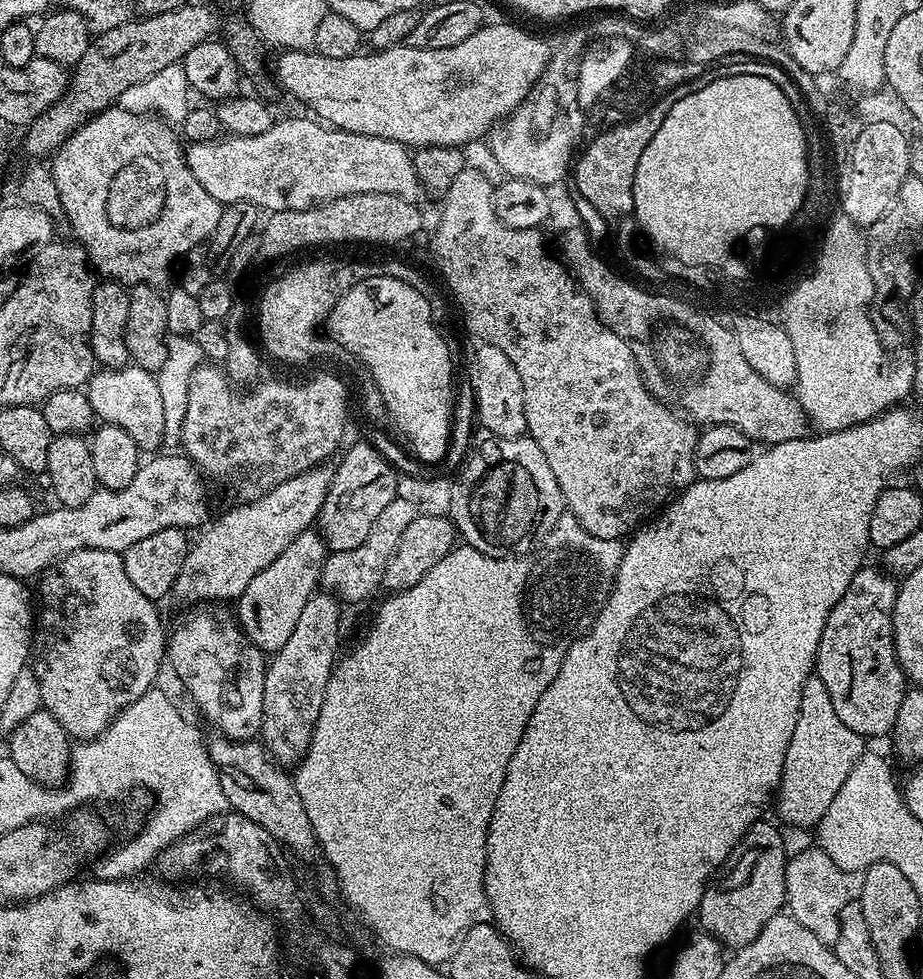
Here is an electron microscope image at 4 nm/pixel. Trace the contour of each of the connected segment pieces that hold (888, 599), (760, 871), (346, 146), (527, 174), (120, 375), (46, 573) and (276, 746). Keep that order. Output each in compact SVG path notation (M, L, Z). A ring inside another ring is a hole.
M860 568L846 594L842 594L834 610L830 610L814 665L814 675L822 678L822 686L830 694L838 718L865 738L887 737L891 733L906 691L906 677L896 657L892 637L898 584L887 571L877 568Z
M768 818L757 820L737 844L734 859L723 869L719 879L709 883L704 897L700 899L699 927L728 950L754 942L754 938L762 934L762 926L766 926L770 918L781 915L785 907L787 865L783 834Z
M300 116L294 117L293 120L277 119L270 126L270 130L266 130L262 134L254 134L253 136L233 136L228 134L221 139L211 140L210 142L189 143L186 148L188 169L194 174L194 178L198 178L198 182L202 182L202 187L206 190L206 194L210 194L210 198L214 198L222 206L226 204L236 205L238 202L254 202L261 210L267 210L269 213L311 208L324 203L325 200L337 200L350 194L394 194L403 200L419 201L418 198L422 195L420 179L414 170L413 153L405 145L394 142L390 138L374 138L370 134L342 132L339 128L325 126L315 118L307 119L303 120Z
M570 33L561 42L560 49L557 47L553 51L546 70L530 94L526 94L523 102L488 133L486 145L492 151L493 162L504 171L505 177L553 186L567 172L569 175L574 153L581 143L580 135L586 129L586 112L578 100L579 64L585 51L583 34Z
M135 366L97 370L88 380L86 391L93 417L105 424L122 426L122 430L134 438L141 453L155 453L159 449L156 447L164 444L166 422L162 411L162 394L153 373Z
M93 548L78 550L74 554L57 560L51 568L44 569L38 583L40 583L40 604L38 600L38 619L34 624L34 667L38 687L42 690L43 711L54 714L54 718L58 718L58 722L62 722L62 726L68 731L69 737L73 741L94 740L112 725L113 718L123 708L138 702L138 698L142 698L142 694L146 694L157 683L156 675L160 672L160 663L163 665L166 660L166 628L164 632L163 626L160 625L160 616L156 613L157 605L150 598L146 598L146 594L142 594L142 590L137 590L134 582L130 582L121 553L94 550Z
M327 591L313 594L298 617L286 646L271 653L264 669L262 743L281 766L299 764L312 741L314 726L322 714L326 686L332 680L332 669L341 651L340 607L341 601Z

